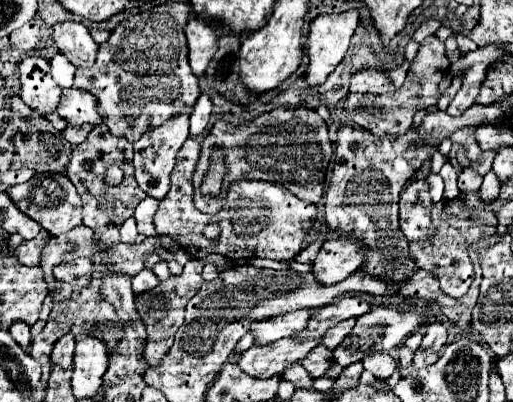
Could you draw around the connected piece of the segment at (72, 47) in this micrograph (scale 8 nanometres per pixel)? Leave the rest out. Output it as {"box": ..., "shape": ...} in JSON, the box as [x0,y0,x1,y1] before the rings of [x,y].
{"box":[53,21,97,67],"shape":[[[63,21],[63,23],[55,23],[53,25],[53,41],[57,45],[57,49],[77,67],[91,67],[95,63],[95,55],[97,55],[97,43],[91,39],[89,29],[83,23],[77,21]]]}

